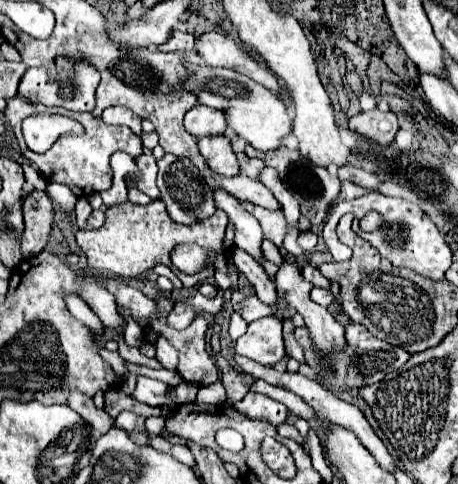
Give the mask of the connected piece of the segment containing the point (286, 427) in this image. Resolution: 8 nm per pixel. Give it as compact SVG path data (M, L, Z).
M280 423L280 425L276 425L276 429L278 429L278 433L281 437L290 438L301 445L303 444L303 438L295 426L287 423Z

